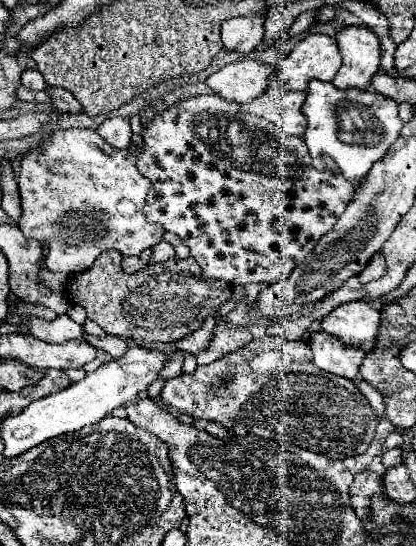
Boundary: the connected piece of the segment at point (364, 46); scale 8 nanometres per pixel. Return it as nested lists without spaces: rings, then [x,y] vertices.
[[[346,25],[336,33],[336,41],[342,53],[342,67],[332,83],[338,89],[366,89],[380,69],[378,35],[368,27]]]

